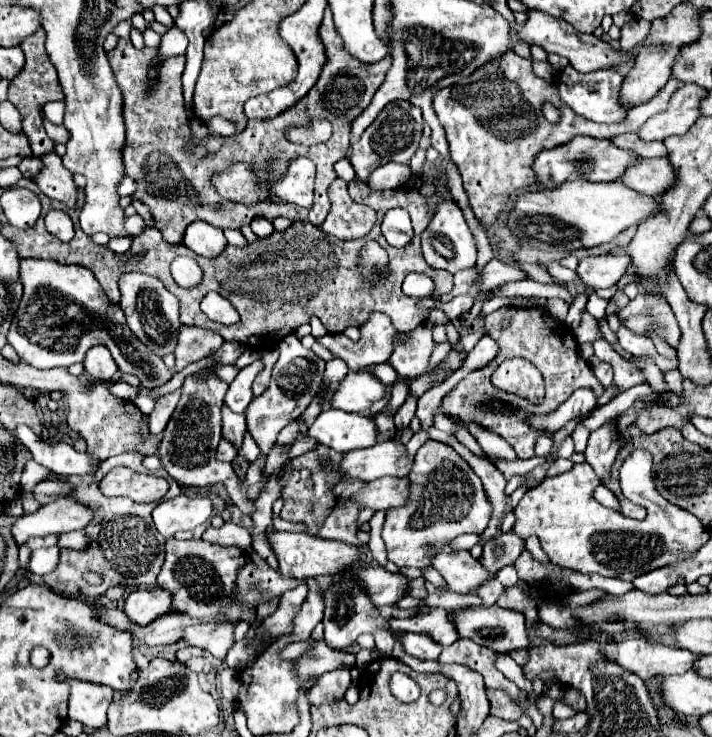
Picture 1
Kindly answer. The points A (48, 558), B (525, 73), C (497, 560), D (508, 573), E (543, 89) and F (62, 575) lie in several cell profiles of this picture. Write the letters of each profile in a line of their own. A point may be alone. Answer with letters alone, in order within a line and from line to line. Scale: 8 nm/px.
A
B E
C
D
F

